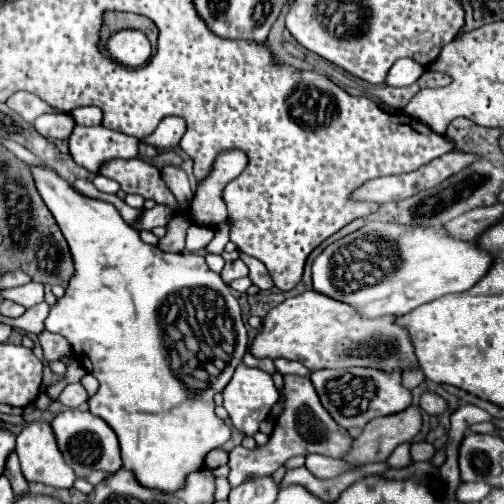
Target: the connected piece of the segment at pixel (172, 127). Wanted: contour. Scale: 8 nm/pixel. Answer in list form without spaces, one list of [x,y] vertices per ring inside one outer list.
[[[165,116],[159,122],[157,130],[151,136],[143,138],[143,142],[153,146],[153,148],[157,148],[157,150],[173,148],[173,146],[179,144],[183,134],[185,134],[185,120],[179,118],[179,116]]]

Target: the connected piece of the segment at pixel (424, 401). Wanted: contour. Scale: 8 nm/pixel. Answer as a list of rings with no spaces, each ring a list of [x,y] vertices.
[[[423,390],[419,406],[421,406],[421,408],[427,412],[427,414],[441,414],[441,412],[445,410],[445,400],[443,400],[441,396],[437,396],[435,392]]]

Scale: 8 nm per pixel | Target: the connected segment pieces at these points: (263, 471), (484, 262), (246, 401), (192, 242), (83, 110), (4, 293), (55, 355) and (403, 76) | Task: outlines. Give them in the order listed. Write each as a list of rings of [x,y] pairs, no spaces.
[[[283,376],[283,410],[277,416],[275,428],[269,436],[269,442],[265,446],[257,446],[255,450],[247,450],[243,446],[237,446],[229,452],[229,482],[233,488],[239,484],[251,480],[251,478],[263,478],[271,476],[279,466],[283,466],[293,456],[307,456],[307,454],[323,454],[331,458],[341,458],[347,454],[351,446],[351,438],[345,428],[339,428],[327,410],[321,406],[319,396],[311,384],[309,378],[303,376]]]
[[[367,222],[363,228],[329,244],[313,262],[313,288],[359,308],[363,316],[403,316],[443,294],[465,292],[479,282],[493,256],[475,242],[447,234],[443,226],[405,226]]]
[[[243,362],[237,366],[231,382],[223,388],[223,406],[229,412],[229,418],[237,430],[241,430],[245,436],[253,436],[259,430],[259,422],[267,418],[271,412],[273,404],[279,400],[279,392],[273,384],[271,374],[259,370],[259,368],[249,368]]]
[[[191,224],[187,230],[187,250],[197,252],[205,248],[213,238],[213,228],[211,226],[201,226],[201,224]]]
[[[79,106],[71,112],[71,116],[81,126],[99,126],[99,120],[101,120],[99,108],[93,108],[93,106]]]
[[[29,282],[19,288],[1,290],[1,298],[7,298],[7,300],[13,300],[13,302],[25,306],[25,308],[31,308],[31,306],[43,302],[43,284]]]
[[[45,330],[39,336],[39,342],[41,342],[41,348],[43,348],[45,364],[51,364],[55,360],[63,360],[65,356],[73,356],[71,344],[63,336],[59,336],[59,334],[51,334],[51,332]]]
[[[411,58],[397,60],[387,76],[389,86],[409,86],[423,74],[423,66]]]

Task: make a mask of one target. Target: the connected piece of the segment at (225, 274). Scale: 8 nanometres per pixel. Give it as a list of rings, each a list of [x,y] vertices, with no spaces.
[[[235,260],[235,262],[227,262],[225,264],[225,268],[223,268],[223,272],[221,272],[221,278],[223,278],[223,282],[231,282],[231,280],[235,280],[235,278],[243,278],[243,276],[247,276],[247,266],[243,264],[243,260]]]

